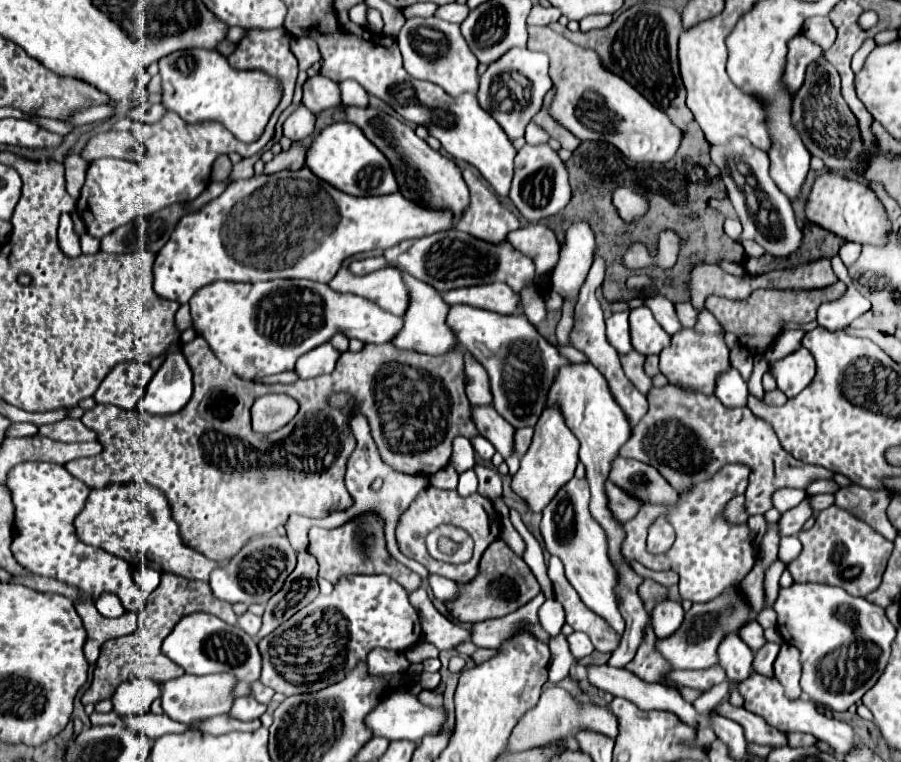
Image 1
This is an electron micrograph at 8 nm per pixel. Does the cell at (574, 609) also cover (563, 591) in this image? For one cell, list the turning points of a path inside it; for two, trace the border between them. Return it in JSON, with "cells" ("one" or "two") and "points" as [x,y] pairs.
{"cells":"one","points":[[572,598]]}

